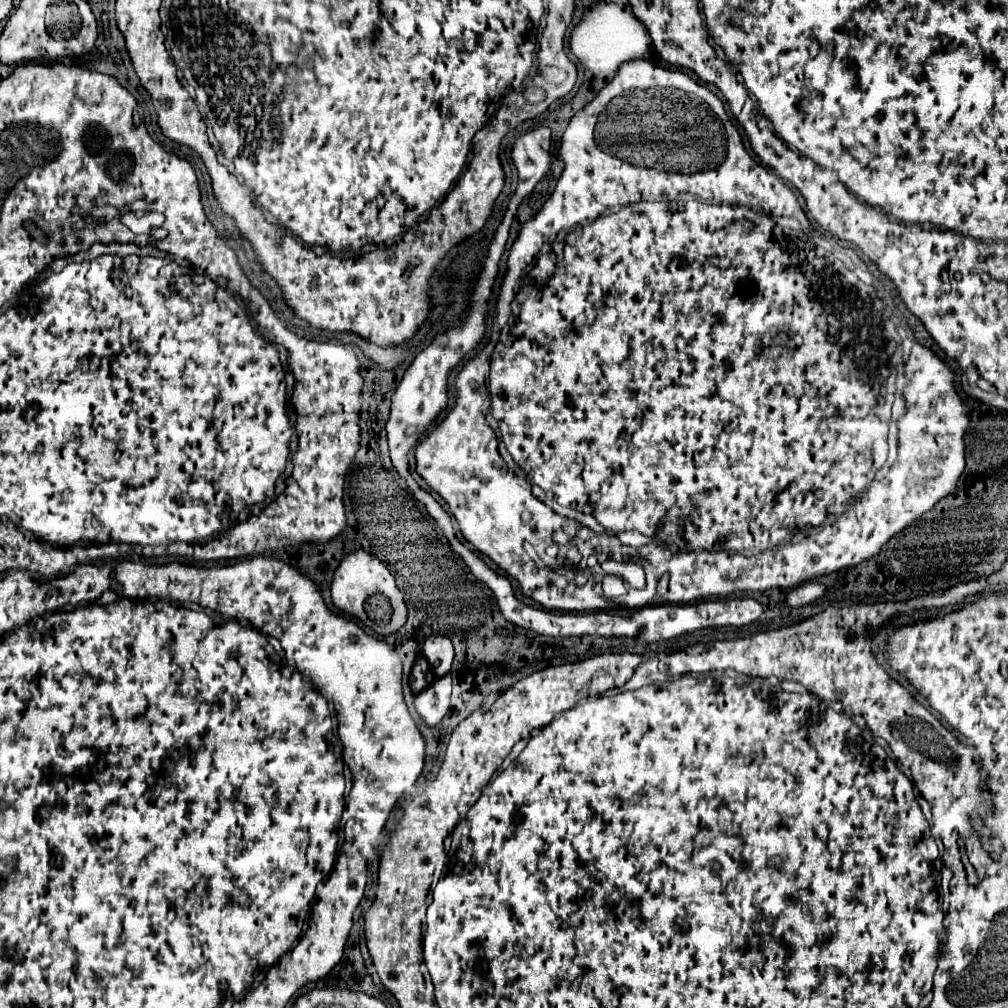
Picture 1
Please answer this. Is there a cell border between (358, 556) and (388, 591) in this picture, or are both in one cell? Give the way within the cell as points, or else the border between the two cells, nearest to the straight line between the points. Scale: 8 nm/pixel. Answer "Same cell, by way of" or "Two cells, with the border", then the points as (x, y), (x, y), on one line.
Same cell, by way of (371, 578)

